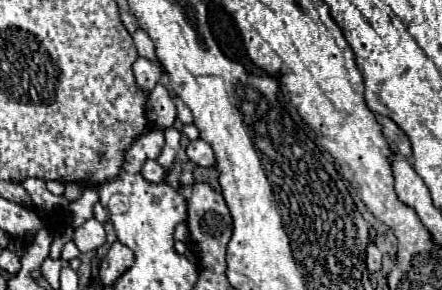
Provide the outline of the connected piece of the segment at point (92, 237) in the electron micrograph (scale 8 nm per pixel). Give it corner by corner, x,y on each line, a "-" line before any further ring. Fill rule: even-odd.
90,218
82,226
74,228
72,240
80,248
80,252
98,250
106,242
106,232
104,232
104,226
96,218

